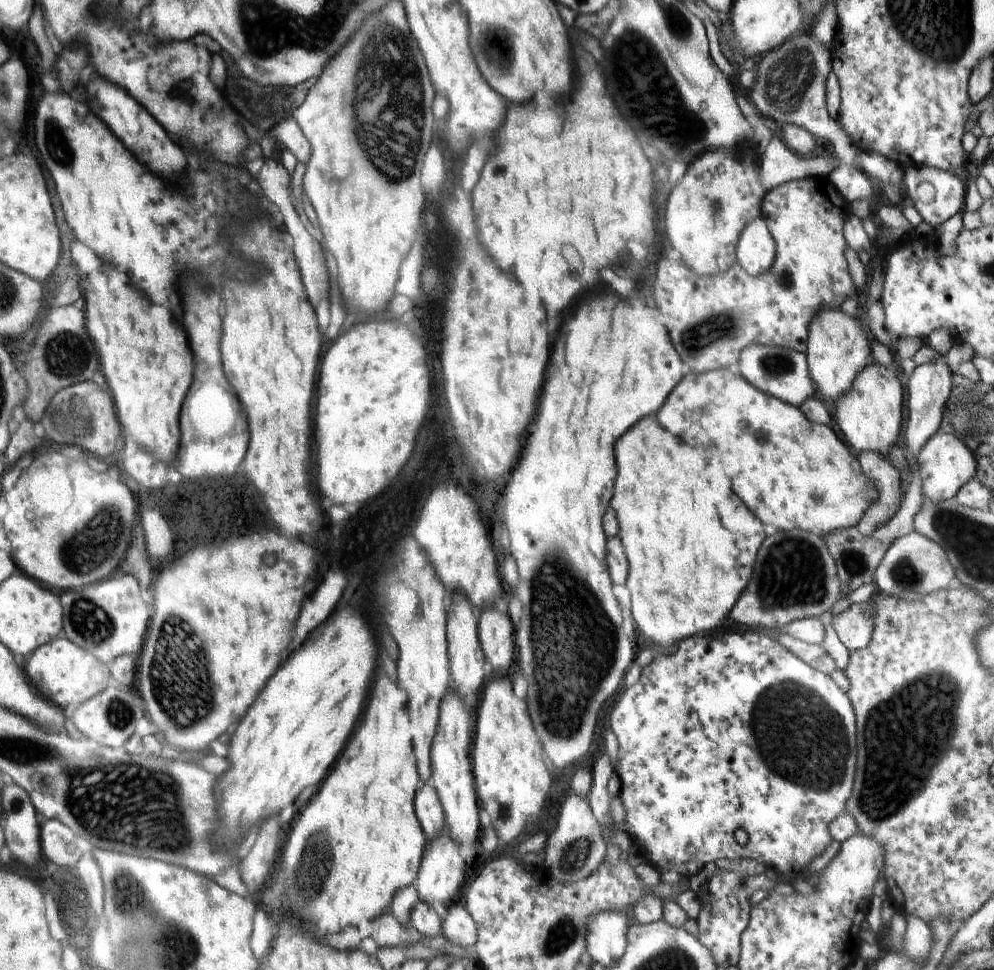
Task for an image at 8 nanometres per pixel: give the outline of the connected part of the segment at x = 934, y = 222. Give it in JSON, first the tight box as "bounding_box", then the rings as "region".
{"bounding_box":[904,165,966,229],"region":[[[913,165],[904,169],[904,194],[912,198],[912,204],[920,213],[923,221],[934,229],[952,218],[965,204],[966,185],[952,172],[943,171],[926,165]]]}

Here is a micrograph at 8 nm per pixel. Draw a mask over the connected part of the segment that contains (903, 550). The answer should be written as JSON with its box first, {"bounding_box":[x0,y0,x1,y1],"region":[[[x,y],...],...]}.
{"bounding_box":[874,530,955,602],"region":[[[913,530],[892,542],[876,567],[874,586],[881,593],[914,602],[923,594],[948,589],[948,583],[953,577],[955,577],[954,569],[946,558],[945,550],[942,550],[937,542]]]}

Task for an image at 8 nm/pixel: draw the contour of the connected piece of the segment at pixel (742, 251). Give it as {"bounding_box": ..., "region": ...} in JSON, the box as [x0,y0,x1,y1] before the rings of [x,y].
{"bounding_box":[737,219,776,276],"region":[[[764,219],[746,225],[737,242],[737,263],[750,276],[764,274],[776,258],[776,241]]]}

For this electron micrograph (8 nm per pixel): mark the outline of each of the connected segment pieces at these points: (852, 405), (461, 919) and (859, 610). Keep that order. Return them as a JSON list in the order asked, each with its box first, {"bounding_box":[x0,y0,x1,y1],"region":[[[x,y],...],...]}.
[{"bounding_box":[833,359,904,457],"region":[[[871,359],[853,385],[835,402],[833,416],[852,448],[858,453],[874,451],[888,457],[890,449],[897,445],[902,428],[902,400],[904,390],[894,371]]]},{"bounding_box":[441,902,477,948],"region":[[[454,902],[447,907],[448,913],[441,920],[441,934],[449,944],[468,948],[477,939],[477,926],[463,903]]]},{"bounding_box":[832,603,873,652],"region":[[[852,603],[844,612],[833,618],[832,626],[840,642],[849,652],[864,649],[869,645],[873,627],[873,603]]]}]

